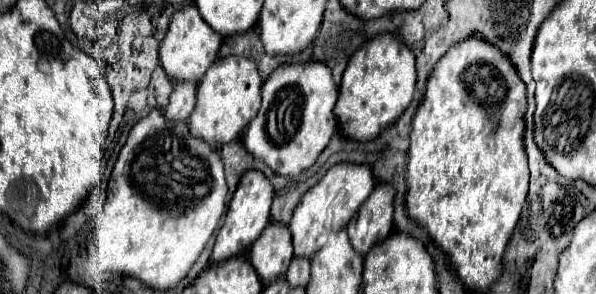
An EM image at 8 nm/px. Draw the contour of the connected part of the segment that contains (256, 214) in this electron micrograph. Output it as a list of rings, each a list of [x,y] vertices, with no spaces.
[[[251,169],[251,171],[243,173],[243,177],[241,177],[241,181],[237,185],[237,191],[233,193],[233,197],[229,201],[229,211],[225,215],[223,227],[217,233],[217,241],[215,241],[215,247],[213,247],[213,253],[211,253],[213,263],[225,261],[225,259],[235,257],[235,255],[241,255],[253,245],[253,241],[261,235],[261,231],[271,221],[269,209],[271,209],[273,195],[275,195],[275,189],[261,171]]]

